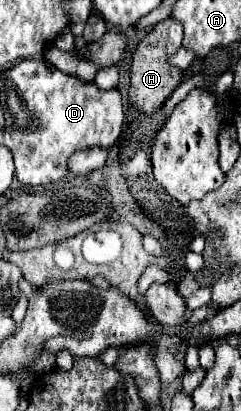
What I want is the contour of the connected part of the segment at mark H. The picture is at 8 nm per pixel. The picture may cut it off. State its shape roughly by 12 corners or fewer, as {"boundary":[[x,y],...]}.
{"boundary":[[173,18],[159,22],[131,62],[131,106],[155,112],[181,84],[167,64],[183,40]]}

